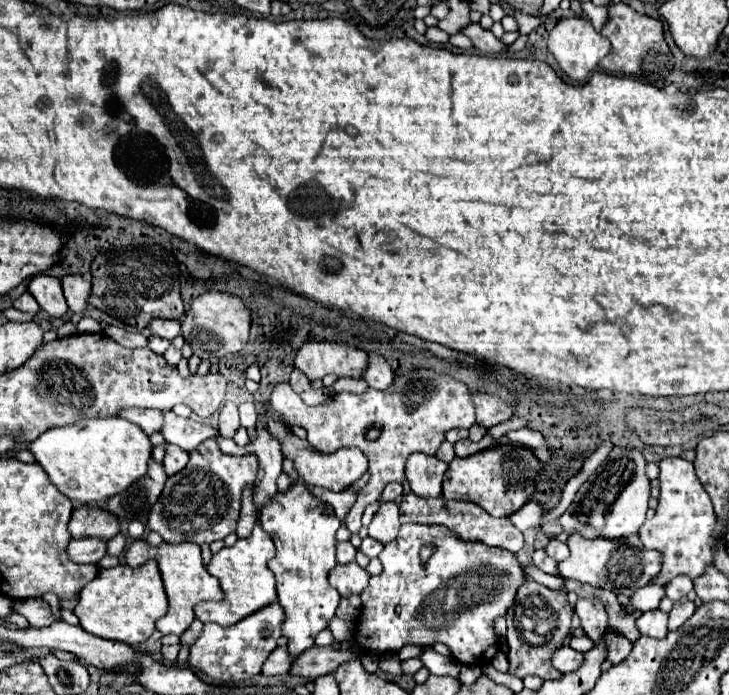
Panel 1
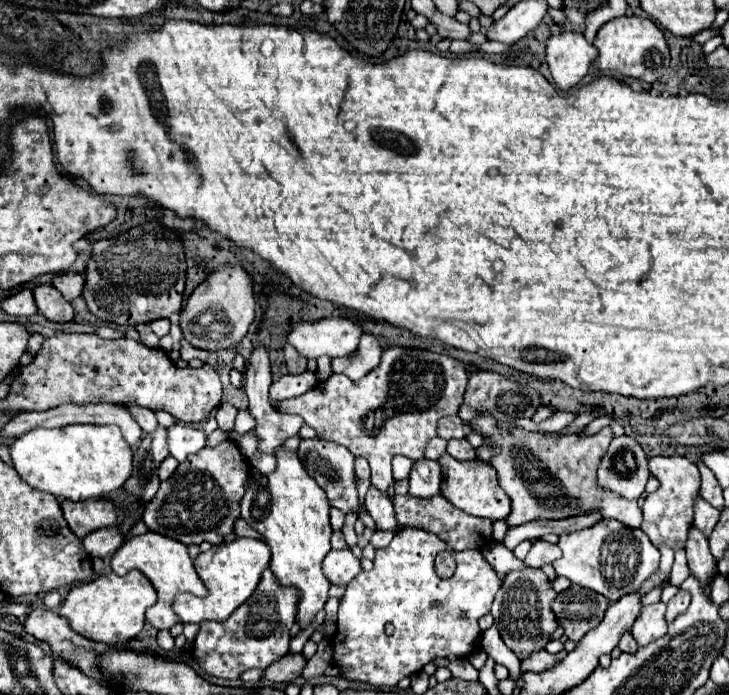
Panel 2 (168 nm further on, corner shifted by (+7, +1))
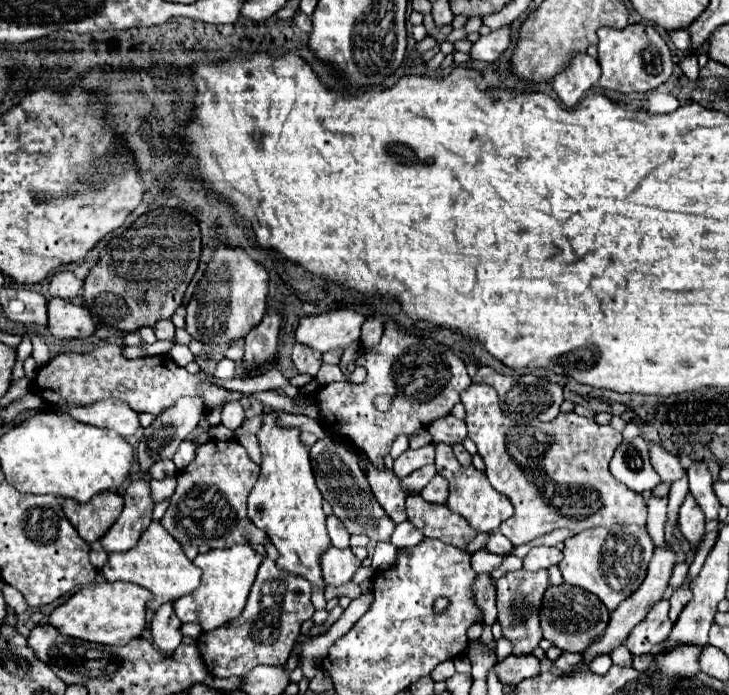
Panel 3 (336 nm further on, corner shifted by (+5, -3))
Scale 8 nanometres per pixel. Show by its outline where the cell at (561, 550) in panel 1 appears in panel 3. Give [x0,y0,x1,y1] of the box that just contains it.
[524,546,562,570]

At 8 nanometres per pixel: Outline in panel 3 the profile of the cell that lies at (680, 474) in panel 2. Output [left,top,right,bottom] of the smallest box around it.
[650,444,686,482]

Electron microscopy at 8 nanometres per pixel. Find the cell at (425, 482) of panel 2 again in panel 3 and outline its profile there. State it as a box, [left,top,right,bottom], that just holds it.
[420,474,448,504]

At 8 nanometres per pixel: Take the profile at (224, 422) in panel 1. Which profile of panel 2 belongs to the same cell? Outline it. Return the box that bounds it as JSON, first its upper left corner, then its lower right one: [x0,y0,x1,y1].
[216,402,238,432]

